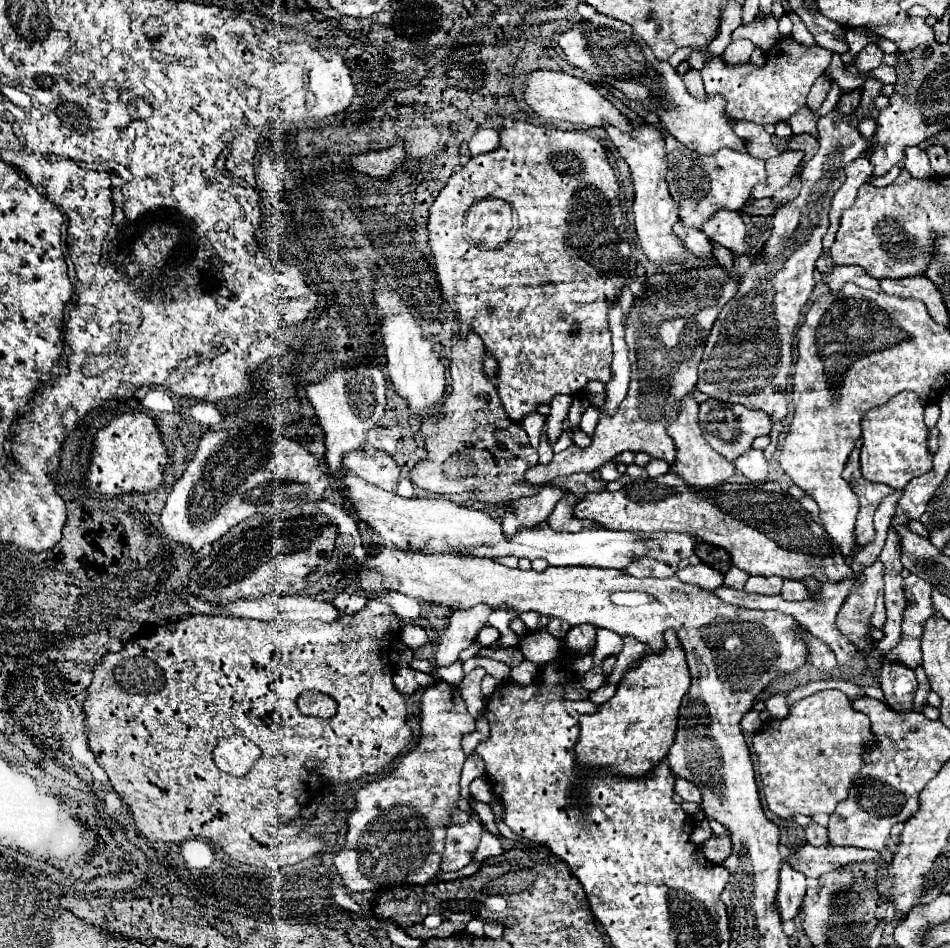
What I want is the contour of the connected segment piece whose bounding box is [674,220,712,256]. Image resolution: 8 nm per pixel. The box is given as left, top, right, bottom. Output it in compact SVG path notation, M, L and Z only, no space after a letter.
M678 220L674 224L674 234L684 242L684 246L688 250L692 250L694 254L700 254L700 256L712 256L712 250L710 250L710 242L708 242L708 236L700 230L694 230L694 228L686 228L682 224L682 220Z

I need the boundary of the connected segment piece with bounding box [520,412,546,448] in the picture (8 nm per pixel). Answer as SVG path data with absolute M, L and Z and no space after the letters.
M530 412L528 416L524 416L524 420L520 420L520 426L522 426L522 428L524 428L524 432L528 434L530 444L532 444L534 448L538 448L540 430L542 430L544 422L546 422L546 418L544 418L542 414L538 414L538 412Z

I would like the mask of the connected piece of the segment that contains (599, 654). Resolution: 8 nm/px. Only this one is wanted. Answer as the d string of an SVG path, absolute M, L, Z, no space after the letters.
M598 630L592 666L602 666L602 662L608 656L618 656L620 654L620 648L622 648L622 636L620 634L608 632L608 630Z

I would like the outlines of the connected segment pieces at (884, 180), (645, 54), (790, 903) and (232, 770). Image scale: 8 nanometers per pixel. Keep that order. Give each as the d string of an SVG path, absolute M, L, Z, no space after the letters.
M894 166L886 175L872 178L869 183L876 187L885 187L891 184L898 174L900 174L900 166Z
M596 12L592 20L582 20L568 32L560 34L558 44L572 66L584 70L594 78L600 76L604 82L624 92L630 100L644 104L652 114L660 118L660 124L678 142L696 144L700 154L714 154L720 148L746 150L744 142L734 134L732 124L724 116L724 98L706 96L704 100L698 100L688 94L682 76L668 62L658 62L648 44L640 36L636 36L628 24Z
M784 862L780 870L780 888L778 888L778 898L776 898L782 920L792 920L798 914L798 910L802 908L806 888L808 888L806 876L790 868L788 862Z
M244 736L222 738L214 748L216 766L232 776L246 776L260 758L260 748Z

